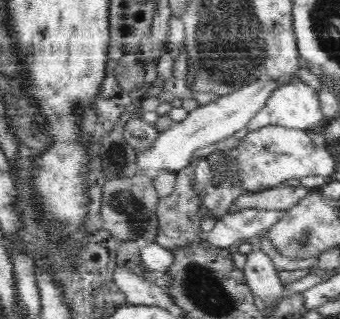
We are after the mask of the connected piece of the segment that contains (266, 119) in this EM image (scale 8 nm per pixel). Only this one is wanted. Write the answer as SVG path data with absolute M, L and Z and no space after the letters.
M301 81L281 88L269 105L250 122L249 130L272 125L304 131L323 125L319 94Z

